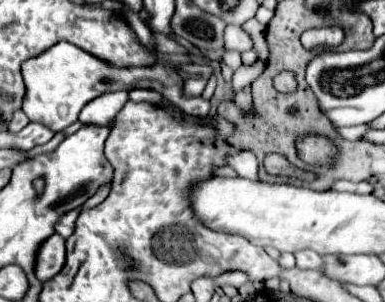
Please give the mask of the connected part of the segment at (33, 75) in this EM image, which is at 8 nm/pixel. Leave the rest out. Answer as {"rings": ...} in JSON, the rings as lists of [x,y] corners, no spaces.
{"rings":[[[61,41],[47,49],[45,53],[27,59],[21,65],[21,75],[25,81],[25,97],[23,97],[23,111],[29,117],[29,121],[43,123],[45,127],[53,131],[63,131],[65,127],[73,125],[81,113],[81,109],[93,101],[99,95],[119,91],[119,89],[131,89],[131,87],[151,87],[161,91],[167,99],[171,99],[179,109],[183,109],[191,117],[205,117],[209,113],[209,101],[203,97],[191,97],[185,99],[181,95],[181,77],[177,75],[175,67],[171,65],[155,65],[155,67],[129,67],[129,69],[117,69],[107,65],[105,61],[99,61],[97,57],[81,51],[79,47]]]}

